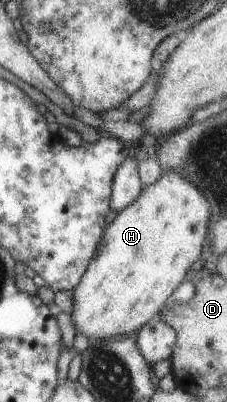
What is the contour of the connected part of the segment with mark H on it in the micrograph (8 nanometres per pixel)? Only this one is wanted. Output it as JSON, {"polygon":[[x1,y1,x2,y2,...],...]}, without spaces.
{"polygon":[[163,170,159,179,150,186,142,186,139,195,135,201,132,201,128,206,118,211,118,214,113,218,109,225,104,229,98,246,95,250,95,255,87,265,87,269,80,277,79,283,72,289,72,312,70,313,71,323,73,323,76,333,82,333,89,342,95,340,109,340,111,337,117,338,120,335,127,335,137,331,148,319,155,318,155,315,161,309,163,303,169,302,169,296,173,290,191,274,190,267,193,261,200,256,201,246,204,245,204,237,206,236,206,223,210,216,210,206,203,194,186,179,183,179,178,171]]}

